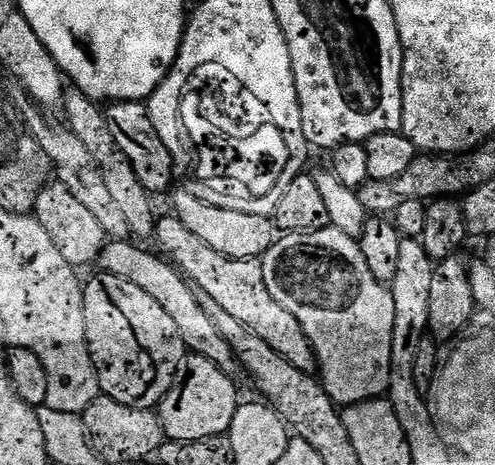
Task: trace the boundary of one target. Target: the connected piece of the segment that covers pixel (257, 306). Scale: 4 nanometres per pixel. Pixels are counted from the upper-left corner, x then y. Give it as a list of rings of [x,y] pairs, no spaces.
[[[173,215],[159,216],[154,226],[154,241],[157,248],[168,258],[171,265],[201,292],[212,295],[228,315],[240,319],[244,327],[250,328],[260,339],[268,343],[280,355],[304,373],[313,374],[316,369],[314,348],[304,335],[304,327],[268,292],[268,283],[264,283],[262,262],[258,259],[232,259],[228,255],[220,255],[220,251],[212,251],[204,239],[192,235],[184,223]]]

